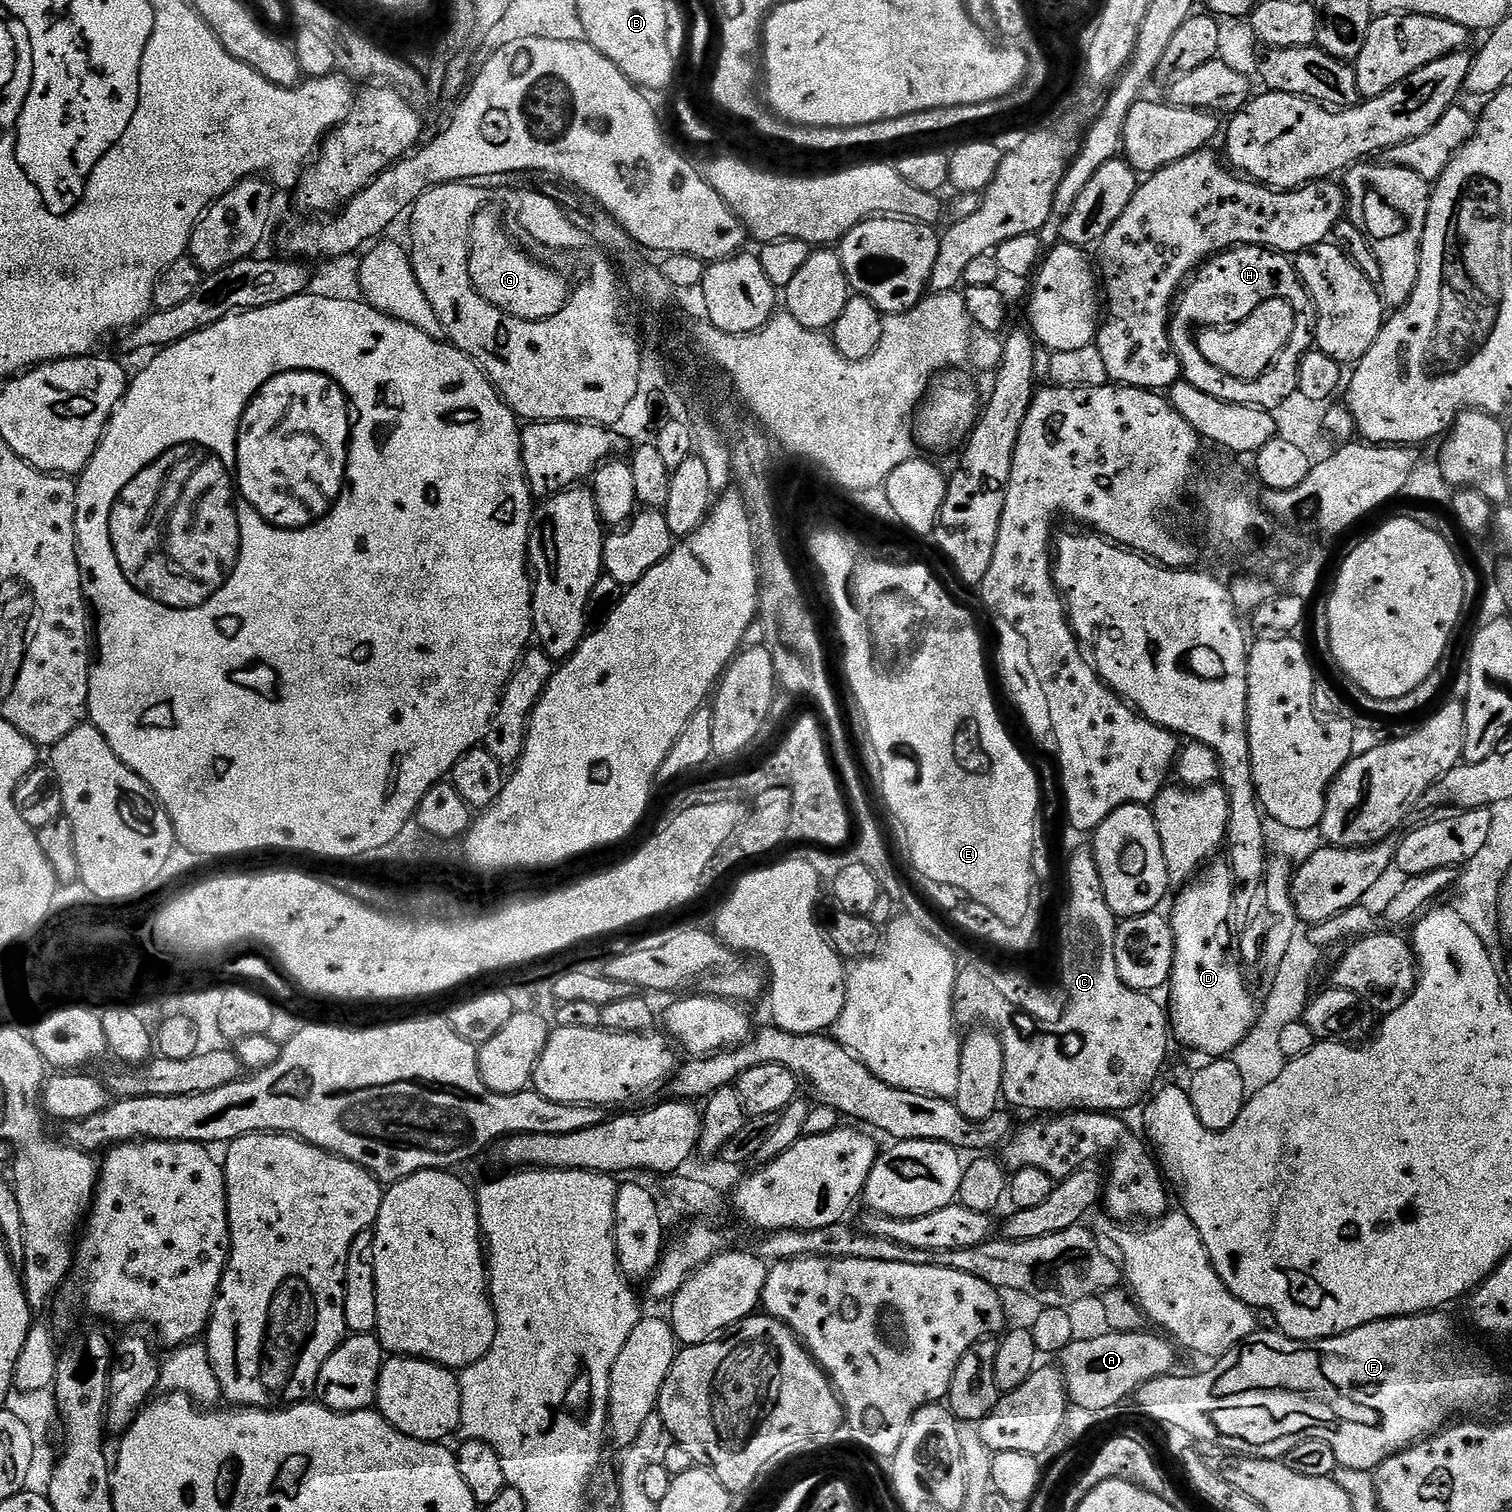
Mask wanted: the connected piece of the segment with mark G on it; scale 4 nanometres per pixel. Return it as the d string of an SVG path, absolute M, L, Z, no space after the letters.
M485 208L472 220L468 256L472 285L488 302L512 317L526 321L552 317L566 305L570 295L569 284L567 286L557 271L549 270L525 251L518 248L508 250L509 235L502 227L499 213L491 209Z

